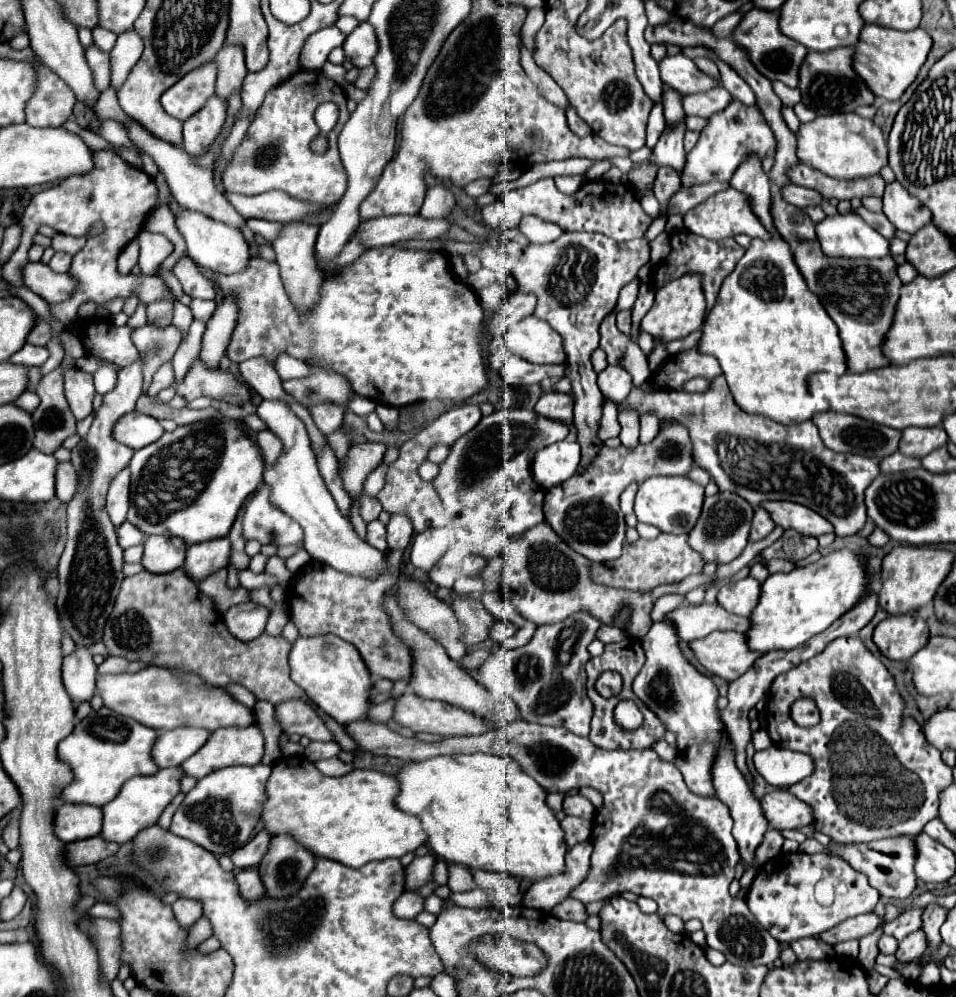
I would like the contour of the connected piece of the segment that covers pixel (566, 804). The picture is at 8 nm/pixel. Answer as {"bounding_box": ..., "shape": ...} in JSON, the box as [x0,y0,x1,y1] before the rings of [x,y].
{"bounding_box":[563,794,595,820],"shape":[[[571,794],[571,796],[565,796],[563,800],[563,812],[569,816],[581,816],[581,818],[593,820],[595,806],[581,794]]]}

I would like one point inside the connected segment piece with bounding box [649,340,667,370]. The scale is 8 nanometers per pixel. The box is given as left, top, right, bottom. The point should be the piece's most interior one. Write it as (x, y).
(658, 355)

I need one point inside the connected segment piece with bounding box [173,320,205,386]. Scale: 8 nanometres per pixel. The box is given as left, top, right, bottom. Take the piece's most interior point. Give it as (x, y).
(187, 353)

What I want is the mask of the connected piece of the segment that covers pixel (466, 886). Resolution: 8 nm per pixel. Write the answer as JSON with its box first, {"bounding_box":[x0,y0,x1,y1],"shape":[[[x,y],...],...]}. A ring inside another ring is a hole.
{"bounding_box":[449,864,477,892],"shape":[[[449,864],[449,888],[451,892],[467,892],[467,890],[475,890],[477,884],[469,870],[457,864]]]}

